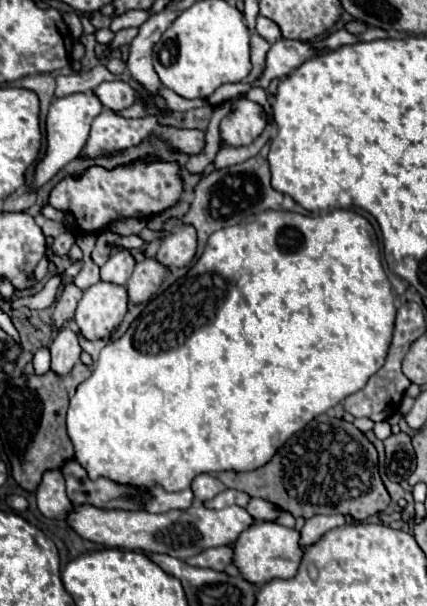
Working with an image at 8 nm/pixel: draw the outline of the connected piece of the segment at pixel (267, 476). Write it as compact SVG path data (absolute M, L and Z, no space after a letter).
M319 415L305 429L297 431L273 459L255 471L223 471L217 479L229 489L241 489L251 497L275 503L293 517L311 519L313 515L353 515L355 521L367 519L389 505L389 493L377 473L377 451L371 441L343 419Z

